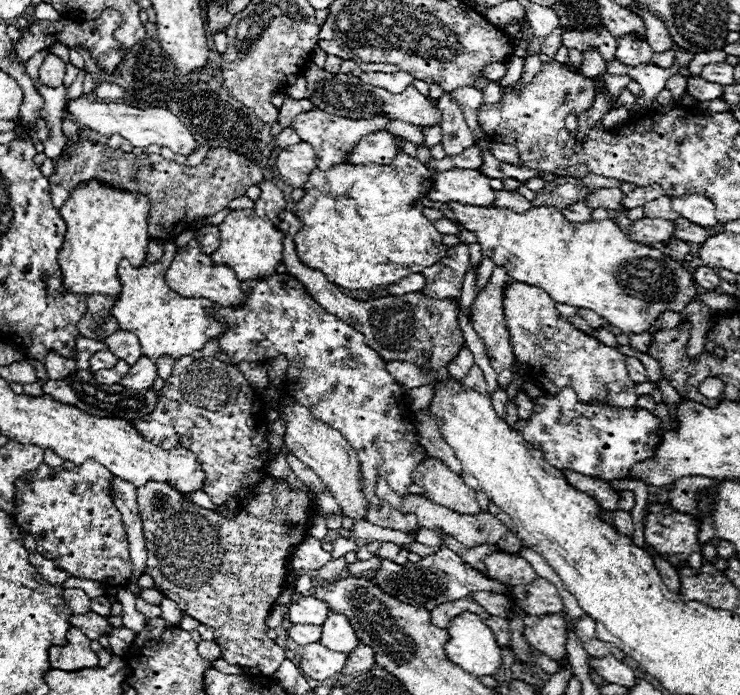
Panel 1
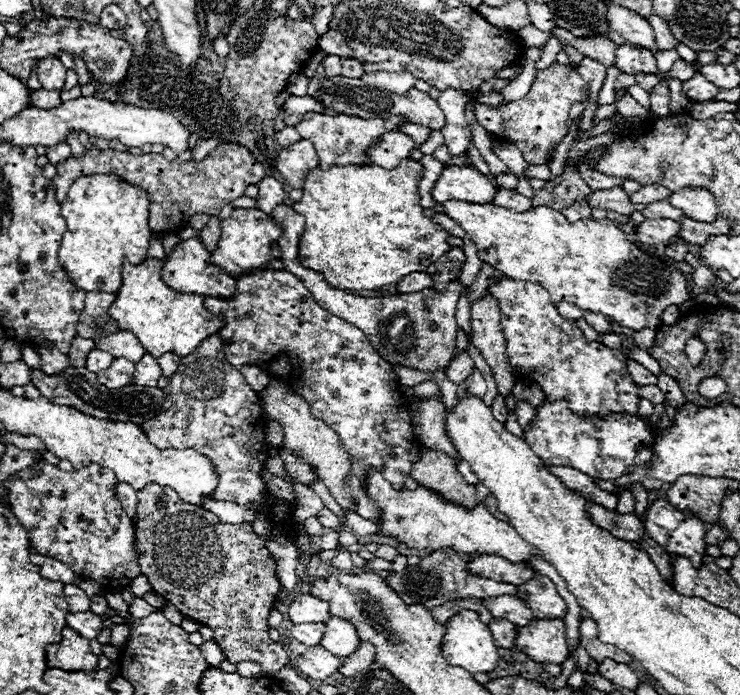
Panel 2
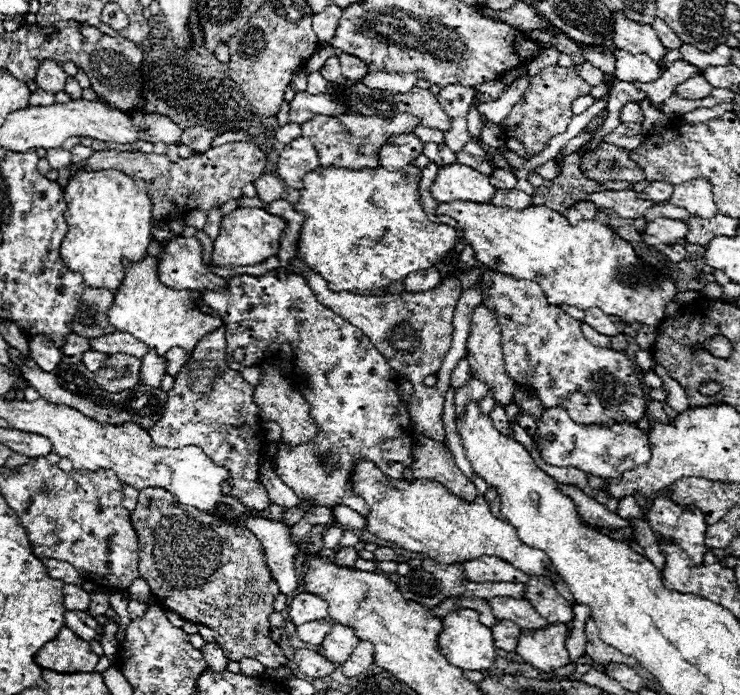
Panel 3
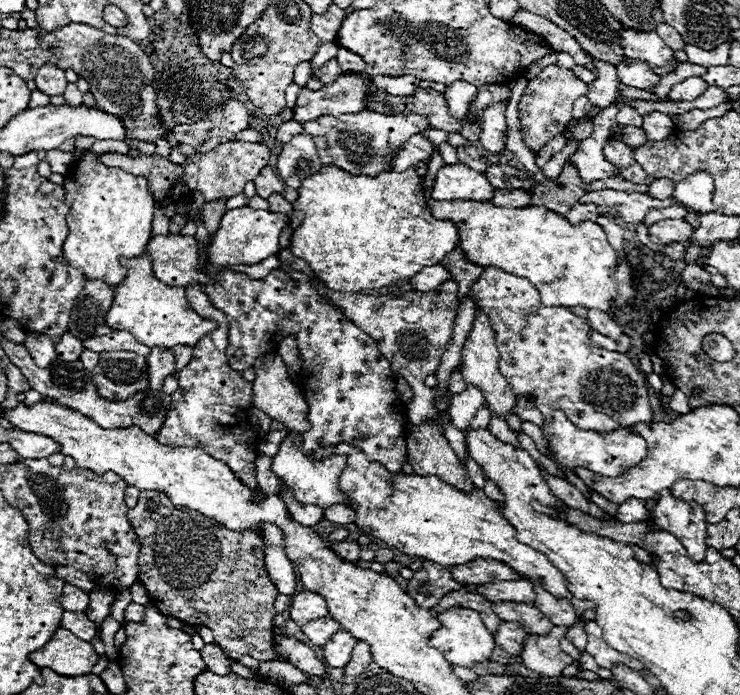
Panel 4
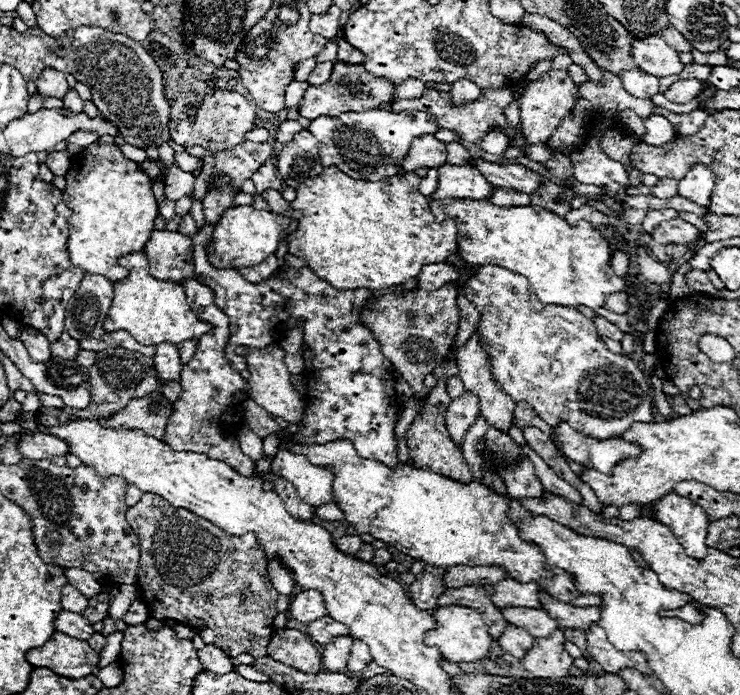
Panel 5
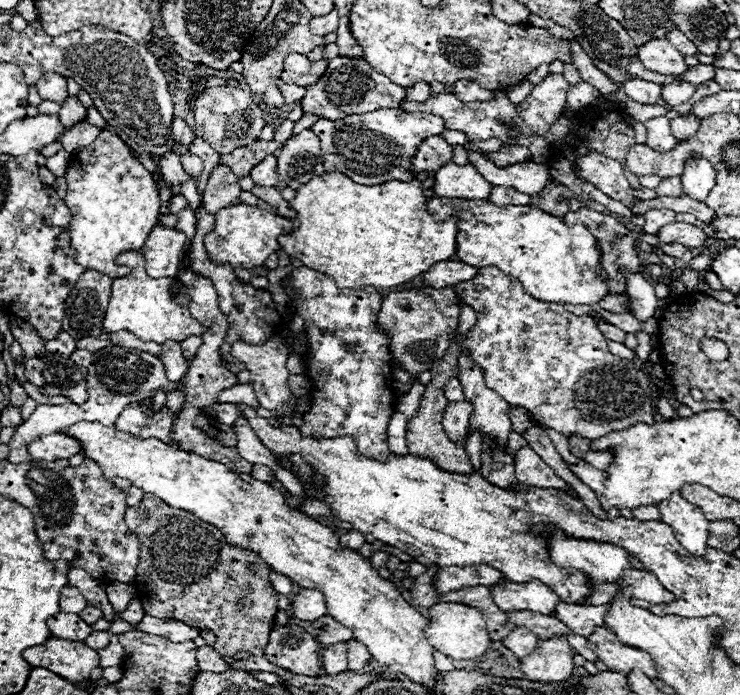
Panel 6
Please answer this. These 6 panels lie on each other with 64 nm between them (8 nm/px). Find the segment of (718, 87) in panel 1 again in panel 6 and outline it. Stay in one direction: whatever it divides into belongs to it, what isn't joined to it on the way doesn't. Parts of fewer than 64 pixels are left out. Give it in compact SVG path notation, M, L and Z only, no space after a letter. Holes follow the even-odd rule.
M674 82L674 84L662 86L662 98L664 98L664 102L670 104L670 106L688 102L694 92L696 92L696 86L690 84L690 82Z

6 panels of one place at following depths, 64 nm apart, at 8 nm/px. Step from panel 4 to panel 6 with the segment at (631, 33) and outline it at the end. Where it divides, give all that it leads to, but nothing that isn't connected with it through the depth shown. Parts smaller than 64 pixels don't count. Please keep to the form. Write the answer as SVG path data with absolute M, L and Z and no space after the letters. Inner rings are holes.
M664 38L638 46L638 60L644 64L644 68L650 68L652 72L664 76L680 76L688 70L688 66L684 64L684 54Z

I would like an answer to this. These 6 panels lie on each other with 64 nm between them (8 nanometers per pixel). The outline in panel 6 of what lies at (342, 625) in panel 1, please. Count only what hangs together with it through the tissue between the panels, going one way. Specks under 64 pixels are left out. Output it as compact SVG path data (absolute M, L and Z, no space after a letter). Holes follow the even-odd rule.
M332 644L322 652L322 668L326 674L340 674L348 670L348 644Z

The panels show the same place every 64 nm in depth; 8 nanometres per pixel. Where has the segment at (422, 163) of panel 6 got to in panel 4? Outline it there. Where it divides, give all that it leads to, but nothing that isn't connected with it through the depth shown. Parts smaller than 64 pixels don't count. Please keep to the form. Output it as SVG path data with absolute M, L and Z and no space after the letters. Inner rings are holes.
M410 136L410 140L406 142L406 148L402 148L402 152L394 152L390 170L404 172L406 168L416 166L420 160L428 160L434 148L436 146L428 142L424 136Z

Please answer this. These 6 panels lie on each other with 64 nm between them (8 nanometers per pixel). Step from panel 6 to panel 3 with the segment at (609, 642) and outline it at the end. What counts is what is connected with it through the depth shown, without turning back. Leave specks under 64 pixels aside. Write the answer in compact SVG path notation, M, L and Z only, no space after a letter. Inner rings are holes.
M586 620L586 626L584 626L584 632L586 632L586 654L600 666L606 666L610 662L618 662L618 664L626 664L626 666L634 666L638 664L634 658L618 652L616 648L610 648L608 644L604 644L600 640L600 634L598 634L598 628L594 624L594 620Z

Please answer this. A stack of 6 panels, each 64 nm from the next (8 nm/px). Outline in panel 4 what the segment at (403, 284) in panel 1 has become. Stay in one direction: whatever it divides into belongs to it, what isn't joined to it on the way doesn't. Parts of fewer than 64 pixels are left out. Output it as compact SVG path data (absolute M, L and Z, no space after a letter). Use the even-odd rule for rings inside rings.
M434 264L430 268L422 268L422 272L418 272L418 276L412 276L410 284L412 284L412 290L430 292L430 290L436 290L440 284L444 284L450 278L452 276L446 268L442 268L440 264Z

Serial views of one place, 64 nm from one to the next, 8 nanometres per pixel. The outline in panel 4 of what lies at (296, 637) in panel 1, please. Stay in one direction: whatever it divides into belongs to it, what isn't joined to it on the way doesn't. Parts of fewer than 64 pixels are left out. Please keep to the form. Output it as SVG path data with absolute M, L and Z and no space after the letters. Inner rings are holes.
M322 618L322 620L312 620L310 624L304 624L302 626L302 632L304 636L316 644L316 646L324 646L326 640L340 628L338 622L334 622L332 618Z

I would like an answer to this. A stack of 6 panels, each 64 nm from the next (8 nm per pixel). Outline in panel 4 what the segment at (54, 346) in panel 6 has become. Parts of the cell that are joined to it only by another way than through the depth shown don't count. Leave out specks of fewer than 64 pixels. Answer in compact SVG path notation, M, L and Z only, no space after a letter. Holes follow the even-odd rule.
M66 332L66 336L62 336L62 340L56 344L56 352L58 352L58 360L74 362L84 352L82 340L78 340L76 336L70 336L70 332Z

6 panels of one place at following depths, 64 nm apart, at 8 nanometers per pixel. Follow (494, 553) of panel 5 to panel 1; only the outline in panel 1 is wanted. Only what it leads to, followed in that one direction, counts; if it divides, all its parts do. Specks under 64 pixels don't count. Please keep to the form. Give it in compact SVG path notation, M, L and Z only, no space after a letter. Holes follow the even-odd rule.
M382 478L376 480L376 494L378 494L380 500L386 500L390 506L394 506L394 508L400 510L400 512L406 512L406 514L408 514L408 512L414 512L414 514L418 516L418 526L420 526L420 528L432 528L432 530L436 530L438 534L446 532L446 534L458 538L458 542L464 544L466 548L472 548L472 546L478 546L478 544L498 544L504 552L510 552L510 554L516 554L516 552L522 548L522 542L518 540L518 536L516 536L512 530L508 530L508 528L506 528L498 518L494 518L492 514L480 512L478 516L460 516L460 514L448 510L446 506L440 506L440 504L430 502L430 500L424 498L424 496L410 494L410 496L406 496L406 498L400 498L394 490L390 490L390 486L386 484L386 480L382 480Z

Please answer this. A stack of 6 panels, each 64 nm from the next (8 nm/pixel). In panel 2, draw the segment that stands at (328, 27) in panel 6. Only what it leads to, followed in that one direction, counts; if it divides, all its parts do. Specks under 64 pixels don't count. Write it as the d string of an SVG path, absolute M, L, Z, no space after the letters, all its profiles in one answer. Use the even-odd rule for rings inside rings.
M326 6L326 8L320 8L316 14L314 14L314 28L318 30L318 34L322 36L324 32L328 32L328 24L332 20L332 10L334 6Z

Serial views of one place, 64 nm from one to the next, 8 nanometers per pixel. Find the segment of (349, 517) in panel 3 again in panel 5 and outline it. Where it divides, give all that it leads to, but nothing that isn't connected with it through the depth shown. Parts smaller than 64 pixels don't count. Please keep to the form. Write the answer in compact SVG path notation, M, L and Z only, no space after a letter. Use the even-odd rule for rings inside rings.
M334 502L326 504L326 506L318 506L316 508L316 516L322 518L322 520L336 520L336 522L344 520L344 512Z

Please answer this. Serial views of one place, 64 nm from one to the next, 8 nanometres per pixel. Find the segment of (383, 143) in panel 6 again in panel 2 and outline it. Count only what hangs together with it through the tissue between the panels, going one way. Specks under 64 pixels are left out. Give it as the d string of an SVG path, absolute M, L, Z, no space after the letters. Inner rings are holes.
M306 114L298 124L298 134L302 138L308 138L316 152L318 152L318 168L326 170L330 166L348 166L348 164L366 164L364 150L374 142L374 138L380 138L384 132L394 130L404 118L392 116L392 118L358 118L358 116L342 116L342 114Z

